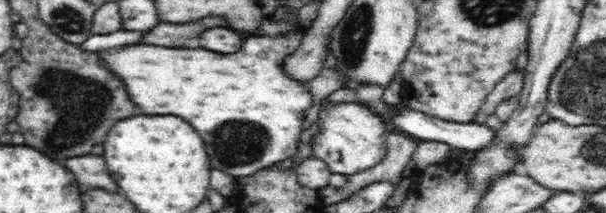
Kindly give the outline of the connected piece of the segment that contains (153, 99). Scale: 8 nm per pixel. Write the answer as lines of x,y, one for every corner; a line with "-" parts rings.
289,32
285,36
277,36
277,42
269,42
269,37
247,38
235,54
213,54
201,48
187,50
143,46
137,42
117,52
101,52
101,56
107,68
125,82
129,96
143,110
143,114
175,114
185,118
205,140
213,168
234,177
245,177
274,162
287,160
306,127
308,113
313,109
313,97
305,94
305,86
301,82
283,72
285,58
299,48
303,35
304,32

